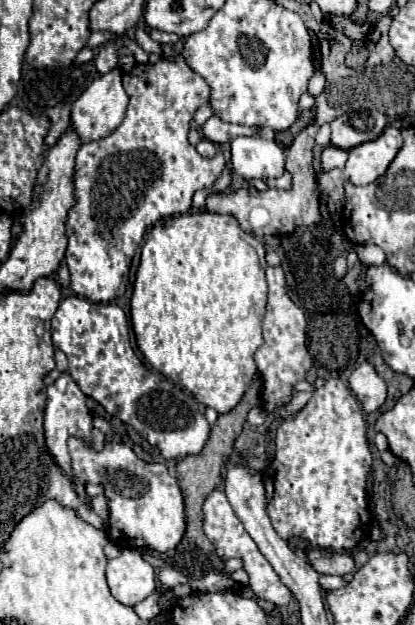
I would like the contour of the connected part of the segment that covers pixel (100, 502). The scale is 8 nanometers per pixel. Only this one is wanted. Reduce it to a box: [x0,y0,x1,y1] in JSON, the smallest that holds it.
[92,495,110,521]

